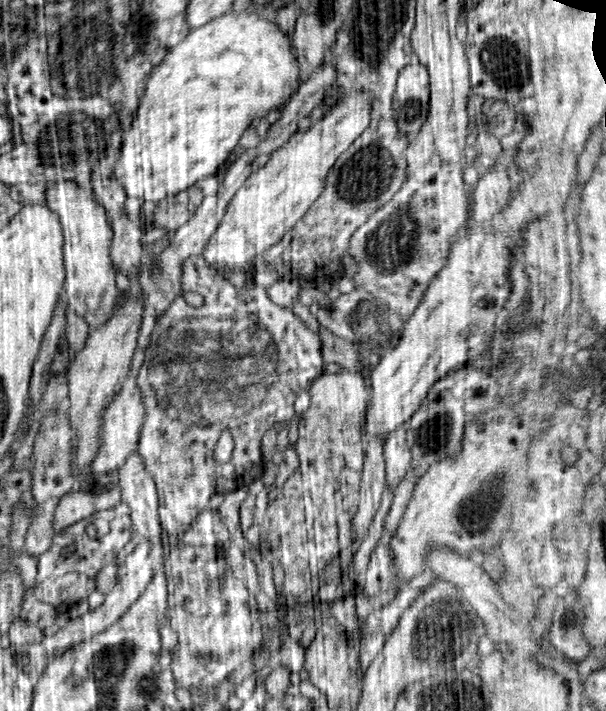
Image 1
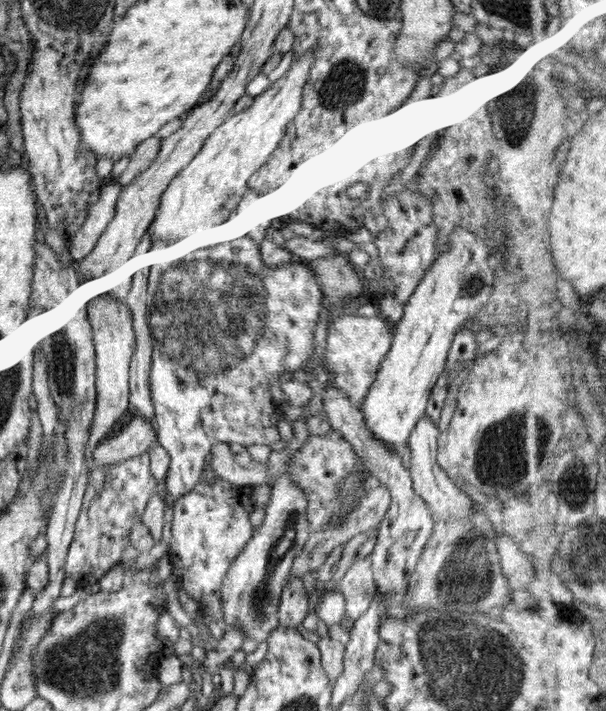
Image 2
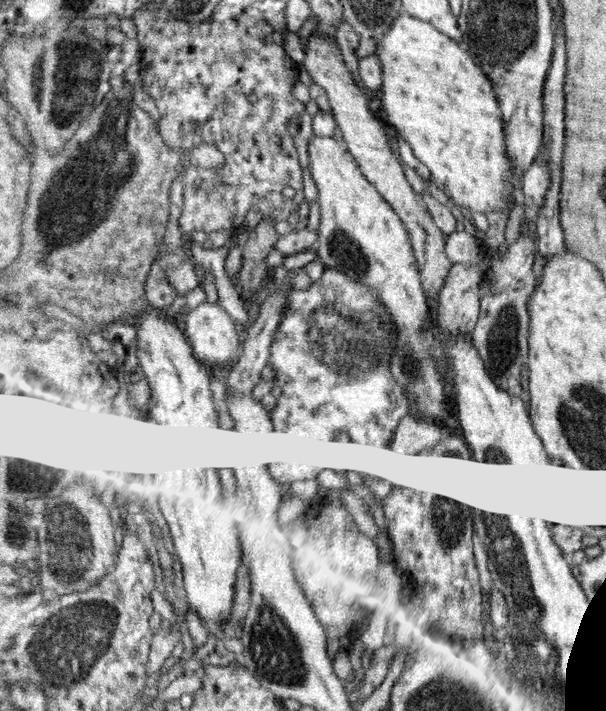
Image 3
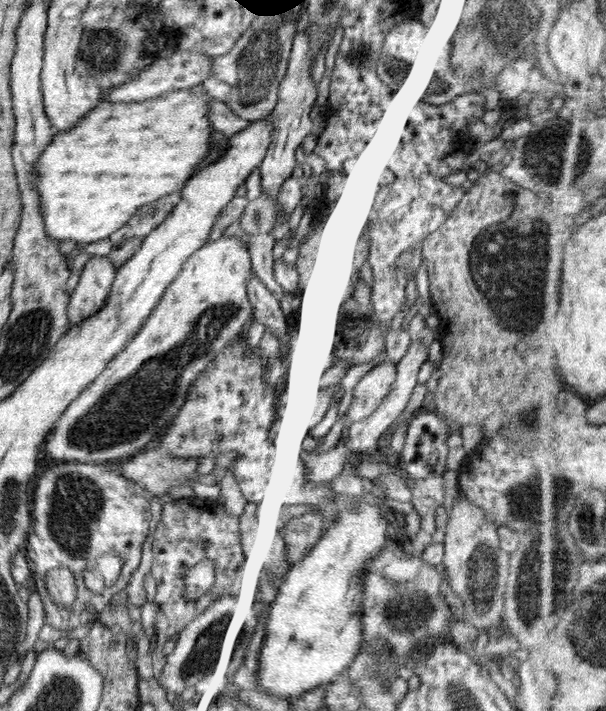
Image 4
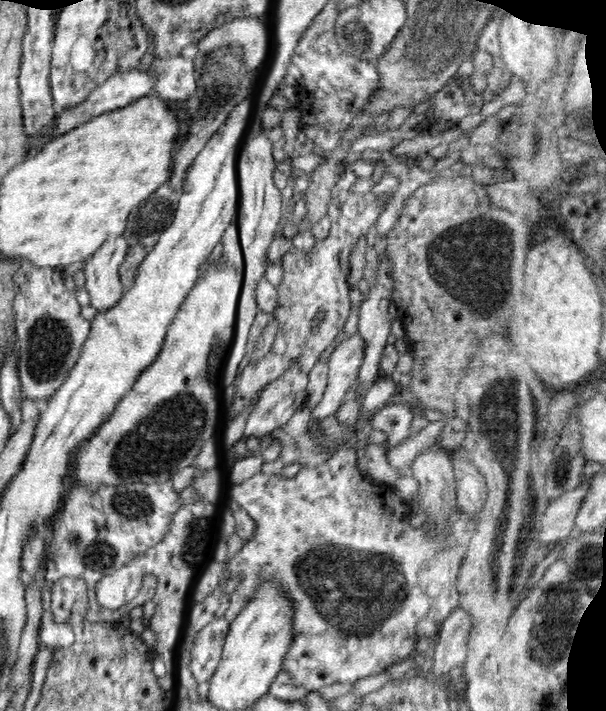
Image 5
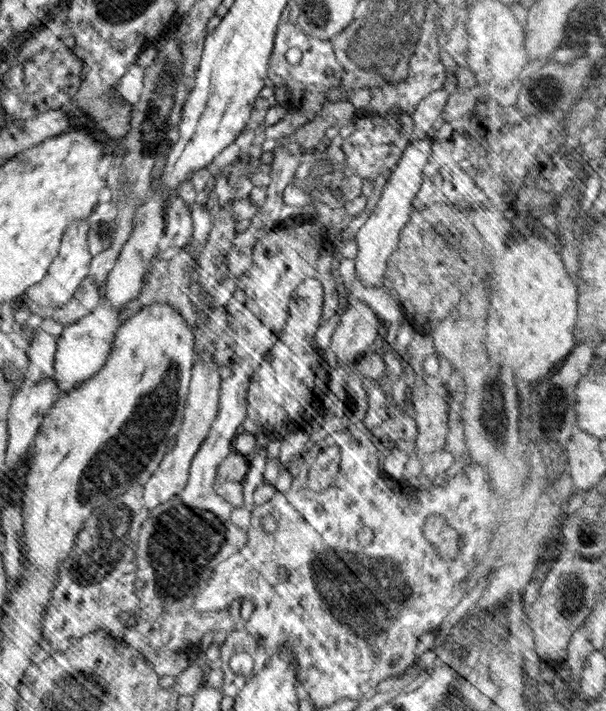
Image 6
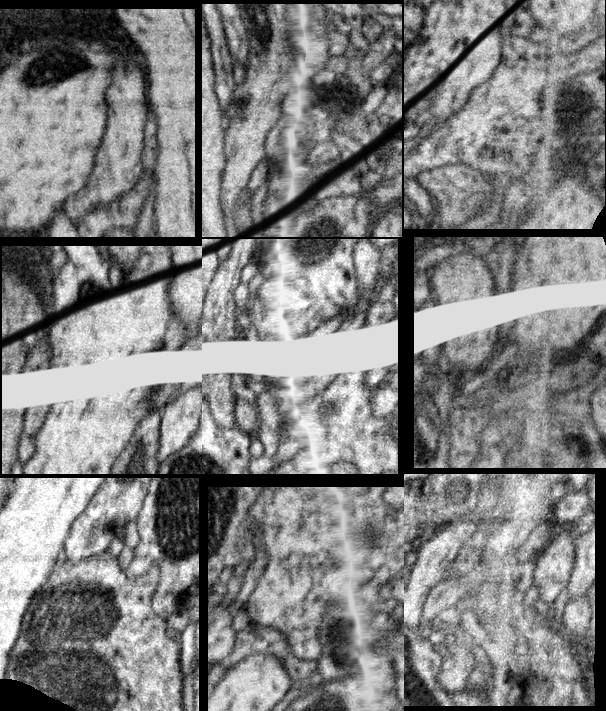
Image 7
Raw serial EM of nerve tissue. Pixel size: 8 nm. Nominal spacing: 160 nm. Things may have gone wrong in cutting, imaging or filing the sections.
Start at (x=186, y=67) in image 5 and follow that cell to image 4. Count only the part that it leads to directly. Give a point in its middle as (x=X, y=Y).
(x=229, y=124)

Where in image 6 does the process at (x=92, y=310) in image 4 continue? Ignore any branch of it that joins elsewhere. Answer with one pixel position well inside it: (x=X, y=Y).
(x=72, y=266)

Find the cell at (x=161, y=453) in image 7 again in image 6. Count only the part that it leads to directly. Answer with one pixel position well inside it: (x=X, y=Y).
(x=203, y=404)

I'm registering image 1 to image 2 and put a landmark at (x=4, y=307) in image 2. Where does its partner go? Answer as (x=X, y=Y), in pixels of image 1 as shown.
(x=7, y=370)

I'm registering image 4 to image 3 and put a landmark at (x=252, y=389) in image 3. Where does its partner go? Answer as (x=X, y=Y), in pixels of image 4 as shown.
(x=314, y=452)

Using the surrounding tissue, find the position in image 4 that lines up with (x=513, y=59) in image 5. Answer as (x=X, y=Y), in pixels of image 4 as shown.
(x=564, y=75)

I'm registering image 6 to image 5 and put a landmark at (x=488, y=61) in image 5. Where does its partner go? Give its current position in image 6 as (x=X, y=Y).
(x=447, y=43)

